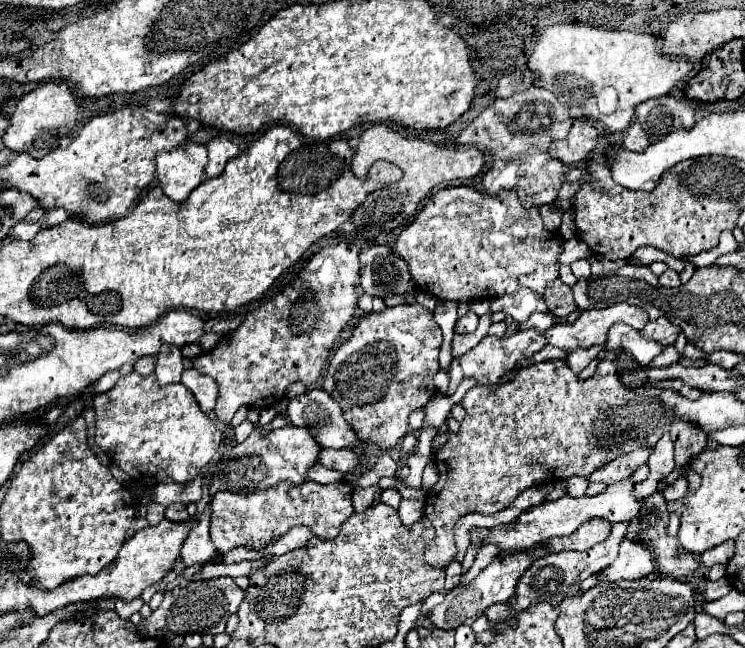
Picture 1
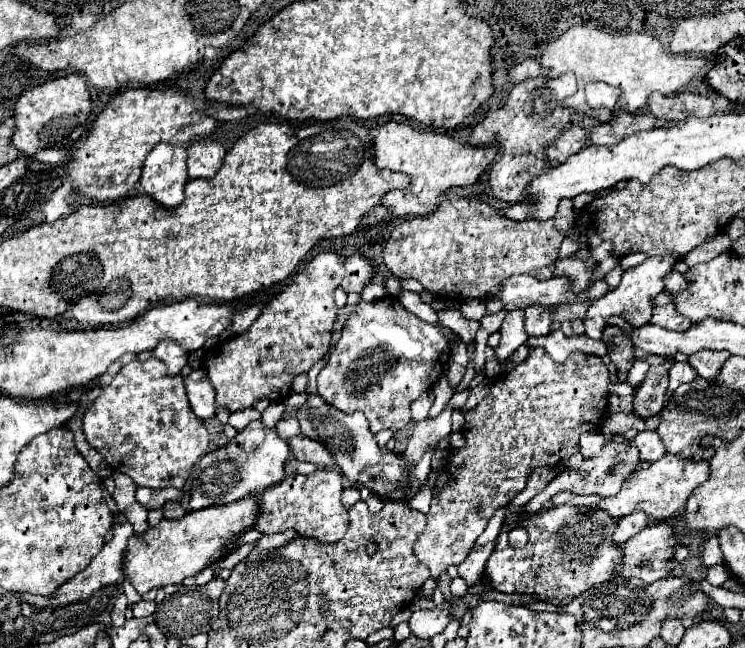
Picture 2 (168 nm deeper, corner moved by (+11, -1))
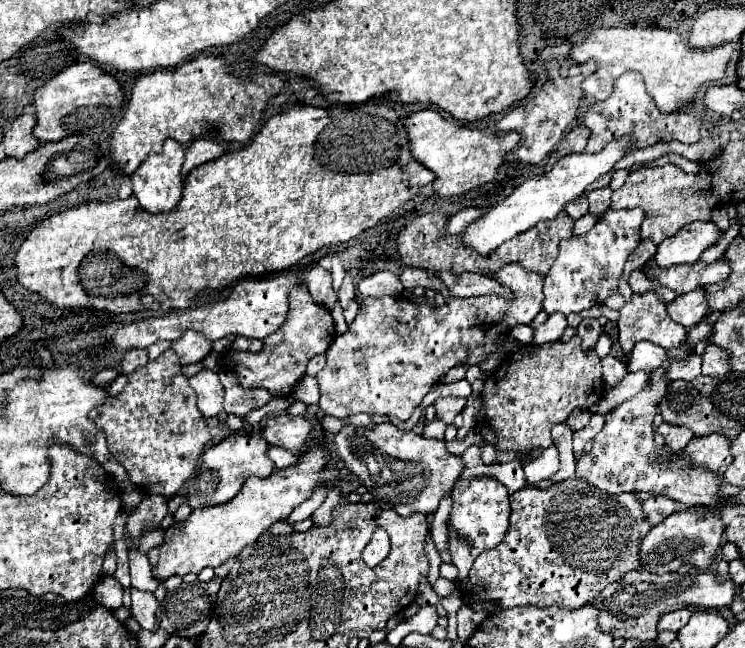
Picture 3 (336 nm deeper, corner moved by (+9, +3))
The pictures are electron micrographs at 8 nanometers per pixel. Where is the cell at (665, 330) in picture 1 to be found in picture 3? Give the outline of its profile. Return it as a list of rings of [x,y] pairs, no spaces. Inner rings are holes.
[[[702,288],[692,290],[688,294],[680,294],[676,300],[668,302],[666,306],[668,306],[666,310],[670,312],[670,318],[676,320],[678,324],[682,324],[684,328],[696,326],[710,312],[710,308],[704,300]]]

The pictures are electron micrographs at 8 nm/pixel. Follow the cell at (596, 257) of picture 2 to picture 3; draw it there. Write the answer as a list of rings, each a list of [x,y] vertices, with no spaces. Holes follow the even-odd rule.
[[[640,208],[620,212],[608,210],[598,218],[596,226],[588,234],[562,240],[558,258],[544,278],[542,310],[548,316],[556,312],[568,316],[570,312],[582,312],[586,308],[592,308],[594,304],[600,304],[610,292],[618,290],[624,262],[640,242],[638,230],[642,220],[644,212]]]

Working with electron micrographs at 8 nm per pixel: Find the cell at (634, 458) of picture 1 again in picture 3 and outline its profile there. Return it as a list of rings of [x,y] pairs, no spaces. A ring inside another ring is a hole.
[[[662,422],[662,424],[656,428],[656,432],[666,438],[666,446],[668,446],[670,450],[674,450],[674,452],[680,452],[680,450],[686,446],[686,442],[694,436],[688,428],[670,426],[670,424],[666,424],[666,422]]]

